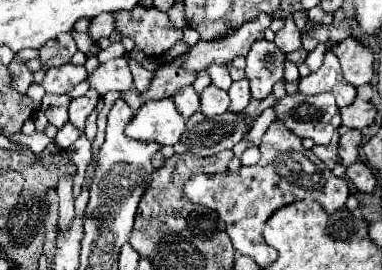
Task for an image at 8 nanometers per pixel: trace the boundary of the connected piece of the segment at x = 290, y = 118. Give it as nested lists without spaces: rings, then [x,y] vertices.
[[[285,94],[273,104],[273,112],[275,120],[285,122],[295,136],[311,138],[315,144],[329,144],[333,130],[341,124],[339,108],[331,94]]]

